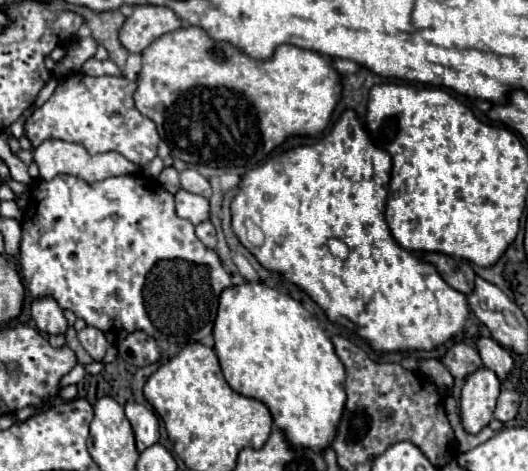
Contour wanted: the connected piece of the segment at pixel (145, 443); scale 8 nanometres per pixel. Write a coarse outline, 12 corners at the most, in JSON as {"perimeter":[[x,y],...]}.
{"perimeter":[[126,404],[138,452],[160,440],[158,418],[148,406]]}

